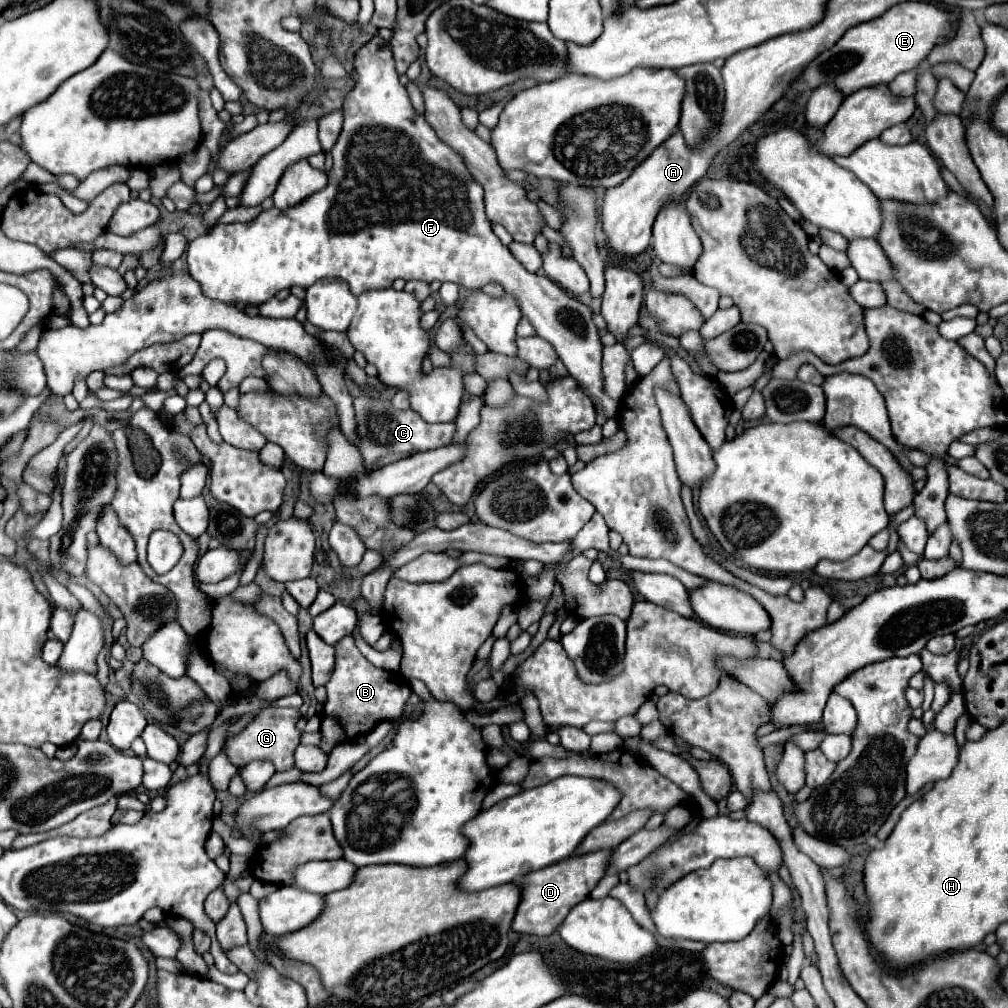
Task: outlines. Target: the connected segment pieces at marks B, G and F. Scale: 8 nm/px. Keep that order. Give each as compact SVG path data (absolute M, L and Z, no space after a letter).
M346 635L336 645L336 665L330 681L326 683L326 703L322 711L322 743L320 749L330 755L336 745L352 743L356 737L370 733L380 721L396 721L404 713L404 705L412 695L406 679L374 667L356 647L354 637Z
M264 709L240 735L228 741L226 755L236 767L244 767L256 759L268 759L274 763L276 771L286 771L294 767L294 749L300 743L300 731L296 733L296 723L300 719L298 709Z
M374 35L356 51L354 69L358 81L344 97L344 129L332 149L334 167L328 173L328 187L298 207L290 207L286 211L272 207L262 211L252 223L216 225L206 235L194 239L188 245L188 269L202 285L204 295L224 303L260 305L282 289L308 289L316 281L328 277L344 279L354 295L368 289L392 287L394 279L420 279L426 283L452 281L472 291L482 289L488 283L498 283L516 299L522 315L534 325L536 335L556 349L568 373L584 387L586 395L596 403L602 415L606 419L614 419L618 415L620 401L608 399L604 393L604 375L600 369L602 343L598 327L592 321L592 309L576 297L568 299L566 291L548 277L526 271L514 259L510 249L504 247L492 233L492 223L488 223L484 213L482 185L472 179L462 157L436 137L436 131L430 123L426 123L424 115L414 111L406 87L398 81L390 45L380 35Z

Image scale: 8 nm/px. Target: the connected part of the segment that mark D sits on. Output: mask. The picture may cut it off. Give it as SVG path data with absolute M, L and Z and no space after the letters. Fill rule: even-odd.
M610 849L594 851L586 855L572 855L560 863L552 863L544 869L528 873L520 879L522 885L522 903L516 911L512 929L518 933L532 935L550 935L566 919L570 909L590 897L592 889L606 875L606 859L610 859Z

